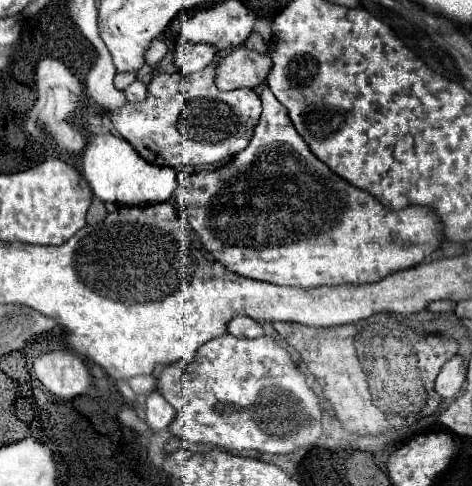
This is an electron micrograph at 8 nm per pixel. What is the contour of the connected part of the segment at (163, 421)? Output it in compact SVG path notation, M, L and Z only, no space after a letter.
M152 391L146 399L146 425L152 433L158 433L170 425L174 417L174 409L170 409L170 403L162 399L156 391Z

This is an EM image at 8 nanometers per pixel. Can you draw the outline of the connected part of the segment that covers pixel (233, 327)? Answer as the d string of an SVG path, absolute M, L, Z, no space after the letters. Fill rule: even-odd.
M234 317L228 323L228 333L232 333L238 339L252 339L252 337L262 337L264 329L258 321L250 317Z

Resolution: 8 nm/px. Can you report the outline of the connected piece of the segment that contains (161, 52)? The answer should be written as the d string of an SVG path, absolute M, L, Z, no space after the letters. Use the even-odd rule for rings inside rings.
M154 39L154 41L150 43L150 47L146 49L146 55L144 55L144 57L146 57L146 63L148 65L156 65L164 55L166 55L166 45L164 45L162 41L156 41L156 39Z

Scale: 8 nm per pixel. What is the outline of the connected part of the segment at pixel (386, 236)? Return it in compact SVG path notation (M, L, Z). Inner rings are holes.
M264 89L264 93L260 95L262 97L262 115L260 115L260 123L256 125L254 129L254 137L250 141L250 145L236 153L234 159L224 165L220 171L200 171L200 173L194 173L194 175L186 175L186 173L177 174L178 186L174 191L174 198L177 204L186 211L188 215L188 221L190 221L190 227L200 235L204 247L224 265L228 267L230 271L242 275L242 277L250 277L250 279L256 279L256 281L266 281L266 283L272 283L272 285L296 285L296 287L320 287L320 285L342 285L342 283L374 283L374 281L380 281L384 279L386 275L390 273L396 273L396 271L402 271L402 269L410 269L418 263L424 261L424 255L432 255L436 249L440 249L440 245L444 243L444 225L442 225L442 219L438 217L438 213L432 209L432 207L420 207L420 205L410 205L406 209L400 209L400 211L394 211L394 209L388 209L384 207L376 197L372 197L368 191L362 191L354 185L350 185L348 181L340 179L330 167L326 167L310 149L308 145L304 143L304 139L296 133L290 117L288 117L288 111L282 107L282 103L270 93L270 89Z

